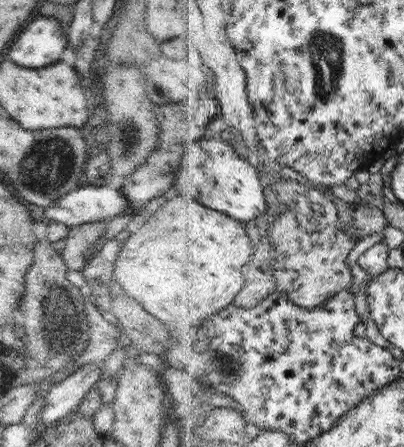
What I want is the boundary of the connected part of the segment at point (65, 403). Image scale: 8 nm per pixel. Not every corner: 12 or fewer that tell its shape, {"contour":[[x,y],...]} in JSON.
{"contour":[[100,366],[77,368],[43,398],[41,422],[76,410],[100,377]]}

